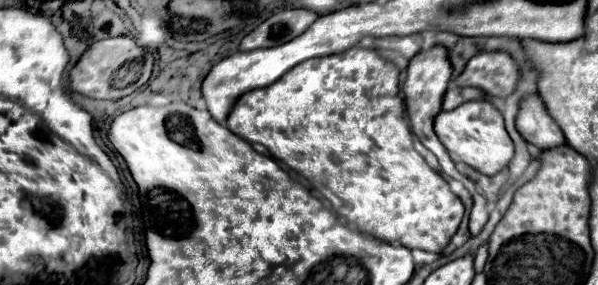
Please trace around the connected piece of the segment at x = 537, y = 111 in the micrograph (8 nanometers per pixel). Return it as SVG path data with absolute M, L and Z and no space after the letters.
M530 95L522 99L522 109L516 117L516 127L526 141L538 147L550 149L566 143L560 127L556 127L554 119L548 115L548 109L544 107L540 95Z

